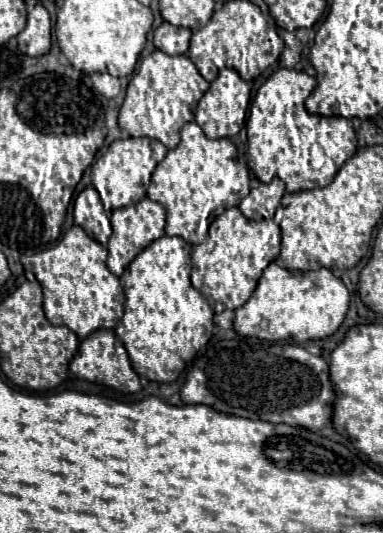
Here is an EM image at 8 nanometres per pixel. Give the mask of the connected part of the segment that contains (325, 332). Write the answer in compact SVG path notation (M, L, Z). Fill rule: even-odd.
M273 263L261 275L251 299L235 311L233 329L243 337L257 337L265 341L295 339L305 343L311 339L331 337L343 323L349 311L349 291L341 279L329 269L317 271L287 271Z

